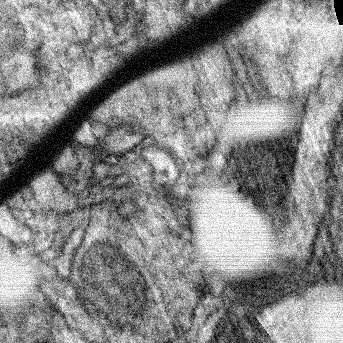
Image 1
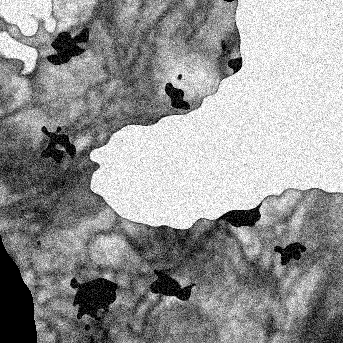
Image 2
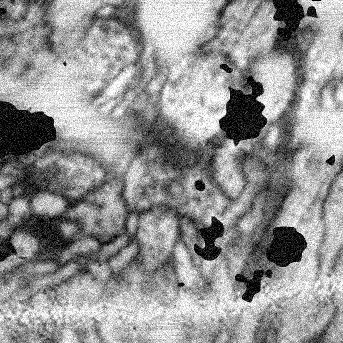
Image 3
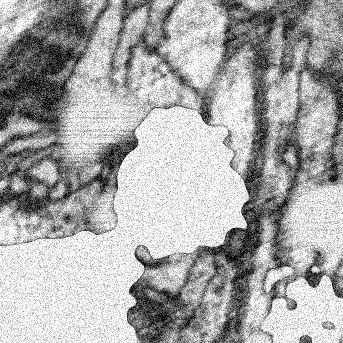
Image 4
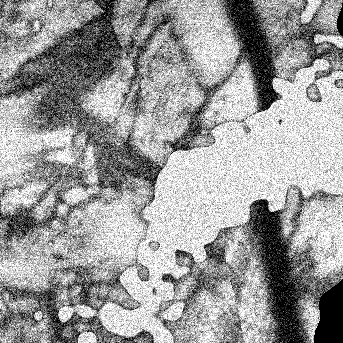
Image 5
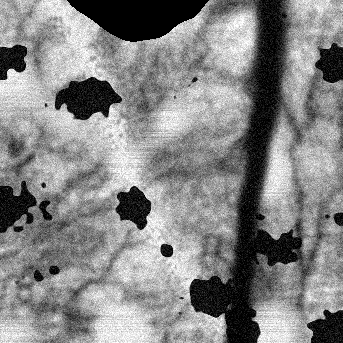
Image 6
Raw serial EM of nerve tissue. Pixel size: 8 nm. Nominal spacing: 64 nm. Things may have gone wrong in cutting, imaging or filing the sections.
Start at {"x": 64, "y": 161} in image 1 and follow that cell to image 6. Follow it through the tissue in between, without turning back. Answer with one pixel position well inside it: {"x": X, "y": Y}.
{"x": 142, "y": 267}

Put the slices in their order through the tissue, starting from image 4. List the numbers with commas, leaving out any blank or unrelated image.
4, 5, 3, 6, 2, 1

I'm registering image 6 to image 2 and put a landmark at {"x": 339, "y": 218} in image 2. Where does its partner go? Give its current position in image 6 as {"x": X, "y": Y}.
{"x": 276, "y": 230}

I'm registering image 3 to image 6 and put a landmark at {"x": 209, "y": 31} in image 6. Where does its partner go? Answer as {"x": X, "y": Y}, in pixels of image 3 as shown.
{"x": 233, "y": 8}

